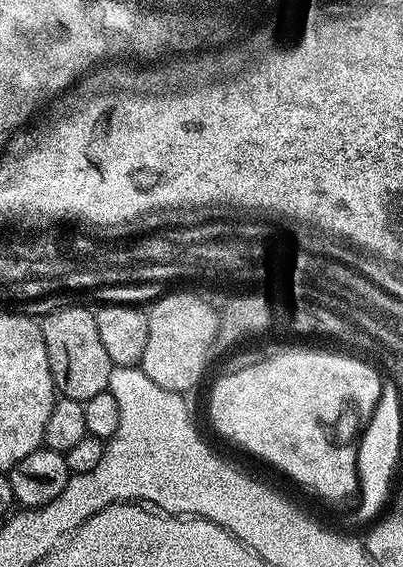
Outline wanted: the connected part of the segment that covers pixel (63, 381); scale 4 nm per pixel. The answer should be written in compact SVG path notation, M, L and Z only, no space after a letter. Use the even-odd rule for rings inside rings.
M61 307L40 316L43 341L47 345L47 361L53 386L64 398L86 400L95 393L109 390L109 378L115 364L107 357L107 349L99 337L96 314L85 307Z

